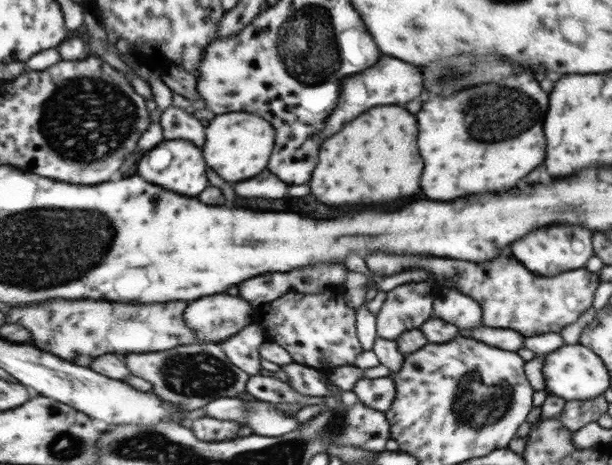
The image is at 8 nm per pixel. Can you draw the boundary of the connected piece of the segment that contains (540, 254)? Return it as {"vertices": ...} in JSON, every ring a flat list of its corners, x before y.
{"vertices":[[544,226,540,230,532,230,528,238,522,238,512,246,516,258,520,258,529,271,540,276,556,276,557,274,586,267,588,258,595,253,592,250,592,232,578,226]]}

